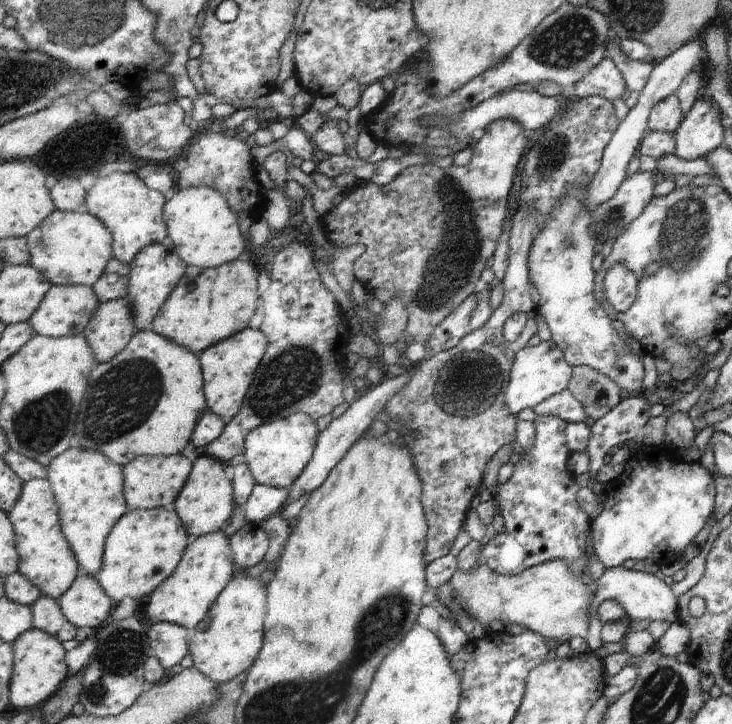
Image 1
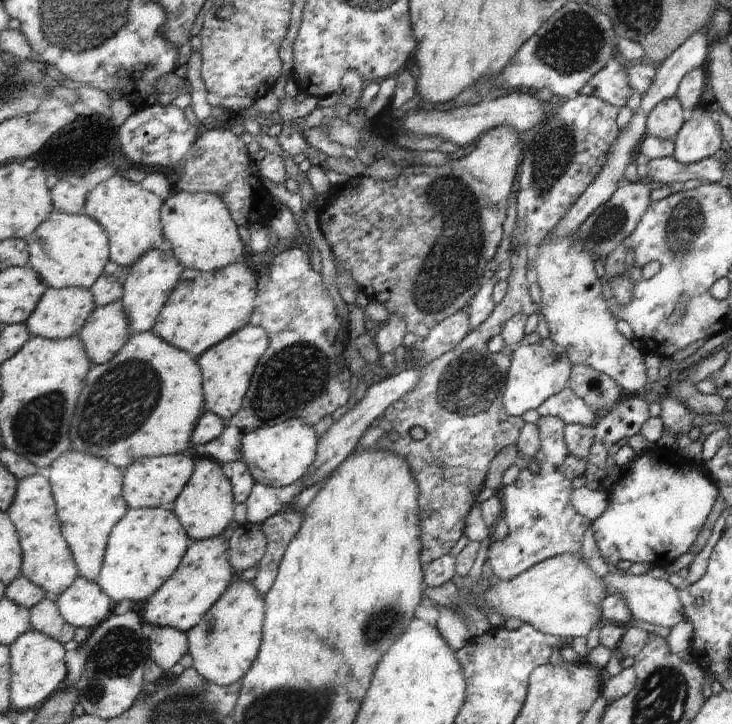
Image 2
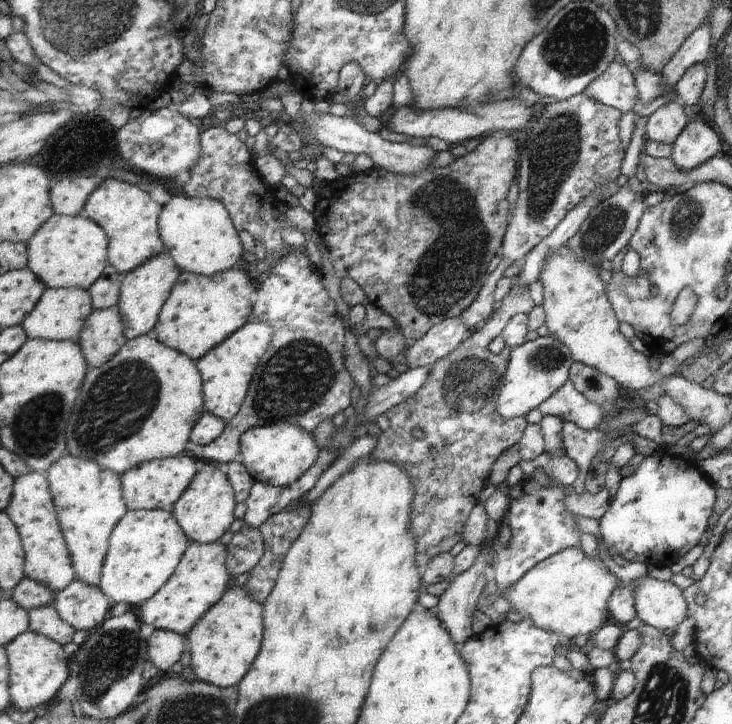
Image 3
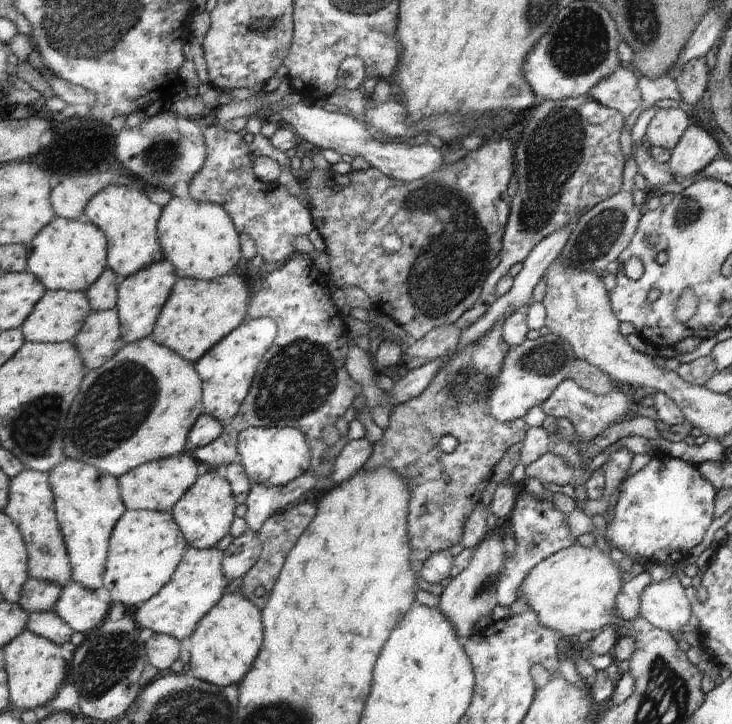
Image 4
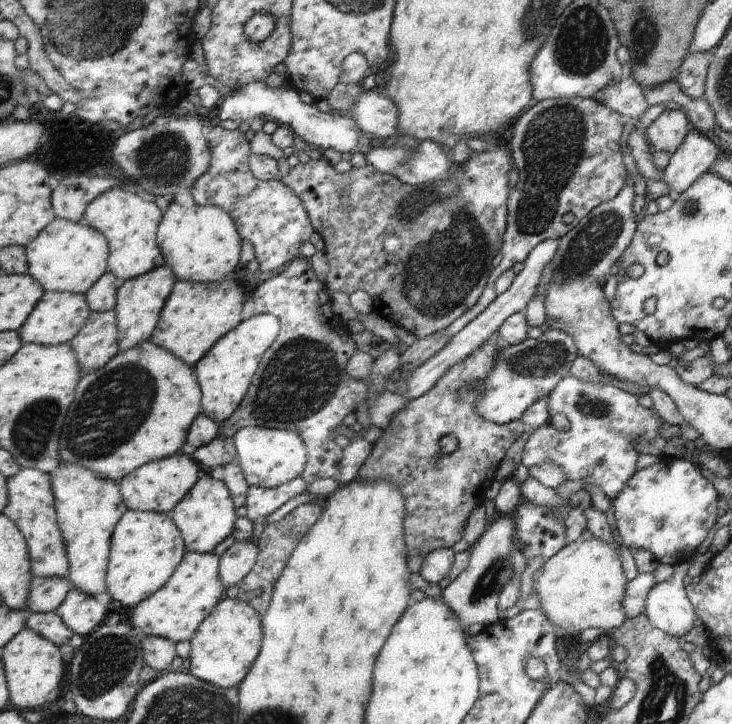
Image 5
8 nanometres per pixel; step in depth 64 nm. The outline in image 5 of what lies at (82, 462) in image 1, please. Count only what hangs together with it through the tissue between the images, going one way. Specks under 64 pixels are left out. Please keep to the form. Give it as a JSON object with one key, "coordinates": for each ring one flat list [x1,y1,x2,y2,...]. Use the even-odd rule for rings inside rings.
{"coordinates":[[61,462,50,479,56,498,59,526,62,528,70,558,69,580,72,586,91,596,97,596,108,590,112,536,117,523,129,510,122,497,122,489,114,480,100,477,91,469,73,463]]}

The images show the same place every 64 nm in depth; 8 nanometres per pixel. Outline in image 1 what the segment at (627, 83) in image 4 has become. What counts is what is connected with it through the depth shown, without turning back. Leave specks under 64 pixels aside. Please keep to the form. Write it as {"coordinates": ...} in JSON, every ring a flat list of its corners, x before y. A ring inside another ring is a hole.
{"coordinates":[[604,57,596,67,588,71,576,83,569,92,571,95,579,97,602,97,609,103,614,99,620,99,623,90,626,90,623,78,617,71,610,59]]}

